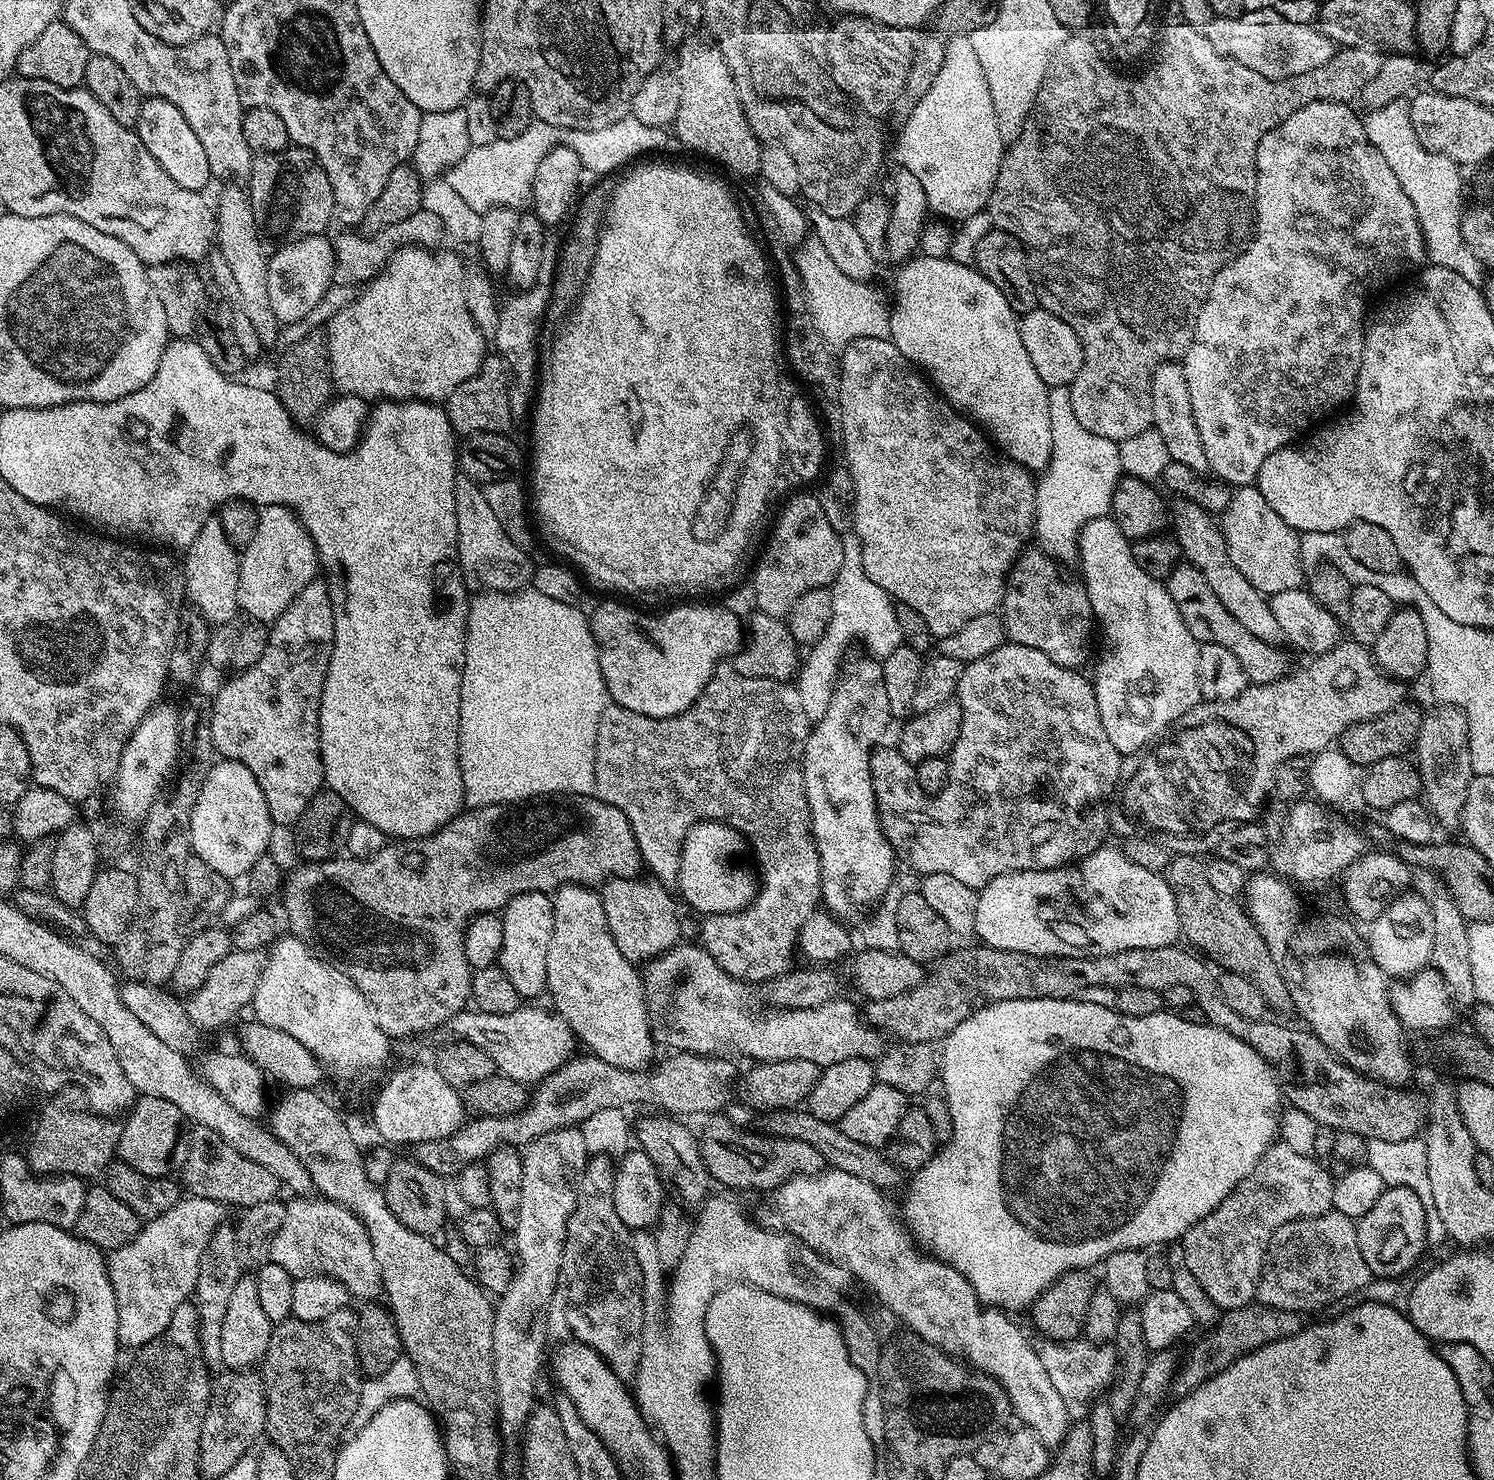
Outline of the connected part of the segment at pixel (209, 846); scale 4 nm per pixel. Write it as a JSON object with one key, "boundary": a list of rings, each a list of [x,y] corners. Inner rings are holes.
{"boundary":[[[220,758],[213,763],[192,811],[190,831],[192,831],[192,852],[195,856],[202,858],[206,866],[218,870],[218,874],[229,878],[247,877],[254,862],[258,862],[258,858],[262,858],[269,851],[268,843],[272,840],[274,825],[270,818],[268,803],[262,794],[262,786],[258,786],[258,778],[254,778],[254,774],[250,774],[250,770],[242,766],[242,762]]]}

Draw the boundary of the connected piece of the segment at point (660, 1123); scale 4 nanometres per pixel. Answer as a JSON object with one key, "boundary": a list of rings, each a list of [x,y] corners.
{"boundary":[[[652,1114],[648,1116],[640,1125],[635,1125],[634,1136],[640,1139],[639,1147],[654,1162],[654,1166],[659,1170],[661,1177],[685,1200],[683,1203],[693,1210],[699,1209],[710,1195],[710,1177],[706,1166],[700,1157],[700,1146],[697,1137],[692,1136],[692,1132],[687,1128],[687,1123],[676,1118],[669,1118],[664,1114]]]}

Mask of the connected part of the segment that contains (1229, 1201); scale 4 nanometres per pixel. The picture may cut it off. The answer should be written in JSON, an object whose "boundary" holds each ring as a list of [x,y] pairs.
{"boundary":[[[1274,1142],[1266,1150],[1266,1154],[1262,1154],[1262,1158],[1258,1162],[1258,1166],[1254,1166],[1254,1170],[1250,1170],[1250,1174],[1246,1178],[1242,1178],[1242,1182],[1238,1182],[1238,1186],[1234,1186],[1234,1190],[1223,1200],[1219,1206],[1210,1214],[1206,1214],[1206,1218],[1202,1218],[1192,1229],[1182,1238],[1184,1249],[1186,1250],[1186,1263],[1190,1266],[1190,1270],[1198,1278],[1198,1284],[1202,1286],[1202,1290],[1206,1290],[1209,1304],[1217,1304],[1222,1310],[1237,1308],[1238,1306],[1246,1306],[1256,1300],[1256,1291],[1258,1290],[1258,1282],[1264,1275],[1264,1253],[1268,1250],[1268,1243],[1274,1234],[1274,1230],[1278,1230],[1278,1226],[1286,1226],[1286,1222],[1294,1222],[1302,1218],[1310,1218],[1311,1216],[1321,1216],[1323,1212],[1333,1211],[1332,1199],[1334,1198],[1334,1176],[1333,1173],[1324,1172],[1324,1168],[1317,1157],[1306,1154],[1297,1154],[1291,1146]]]}

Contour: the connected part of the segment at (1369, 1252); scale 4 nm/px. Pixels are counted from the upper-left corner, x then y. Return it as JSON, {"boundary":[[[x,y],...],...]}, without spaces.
{"boundary":[[[1385,1187],[1378,1202],[1374,1202],[1370,1214],[1363,1216],[1356,1225],[1358,1246],[1373,1277],[1400,1278],[1403,1272],[1410,1271],[1419,1262],[1424,1246],[1429,1243],[1427,1234],[1429,1213],[1426,1203],[1414,1190]]]}

